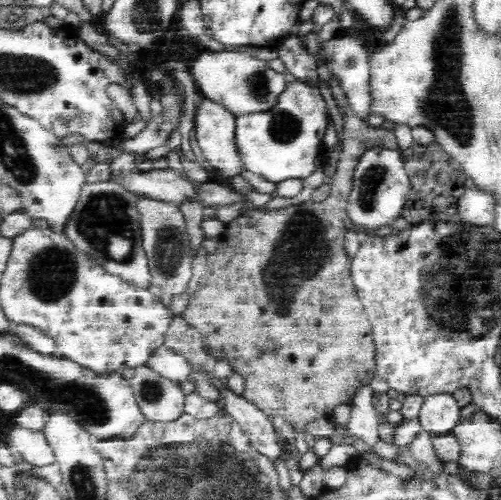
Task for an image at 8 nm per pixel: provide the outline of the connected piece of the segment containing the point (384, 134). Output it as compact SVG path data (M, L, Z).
M331 75L331 79L329 79L329 87L331 88L331 93L333 96L333 99L335 100L335 103L337 104L338 111L341 111L340 115L343 115L343 143L341 143L340 147L340 158L335 170L335 173L331 176L332 177L332 184L330 185L330 193L329 195L322 201L322 202L314 202L313 200L305 201L299 205L291 205L289 207L283 207L281 209L273 209L272 211L263 211L263 210L246 210L245 213L243 213L240 217L237 217L234 221L231 221L230 223L227 223L225 226L225 232L221 237L218 239L218 246L213 254L208 254L206 257L205 264L202 266L204 274L201 276L201 279L199 279L199 287L191 293L190 299L188 301L188 305L183 311L180 316L185 319L185 321L191 326L197 328L199 330L199 333L201 334L201 337L203 338L203 341L205 344L211 346L211 348L217 348L222 355L223 358L228 360L228 363L230 364L230 367L232 368L233 372L239 373L241 377L243 378L243 385L245 385L245 389L243 389L242 396L249 402L255 405L263 414L266 414L268 418L275 417L276 415L279 415L283 417L287 422L289 422L295 431L303 431L305 429L305 425L309 425L311 421L315 421L315 419L318 418L331 418L332 412L335 409L335 407L346 403L349 404L351 399L353 399L353 396L355 395L355 392L365 385L368 385L373 379L373 377L376 375L375 373L375 342L372 332L372 325L370 324L369 318L367 317L367 314L365 311L363 311L364 307L363 304L359 300L359 296L357 295L358 291L357 288L355 288L355 284L353 283L351 272L350 272L350 261L347 258L347 255L345 254L345 250L343 249L343 243L345 239L345 232L348 231L345 227L345 219L348 218L347 214L347 202L348 202L348 195L351 193L352 190L352 181L353 181L353 174L355 171L355 166L357 165L359 156L371 145L373 144L381 144L381 146L385 146L386 148L392 149L392 150L399 150L399 141L397 141L397 137L395 137L395 133L389 129L383 128L383 126L378 127L370 127L365 123L360 117L357 117L355 115L355 112L351 110L351 106L349 106L349 102L347 101L347 96L345 96L345 90L343 90L343 87L341 86L339 77L337 75Z

